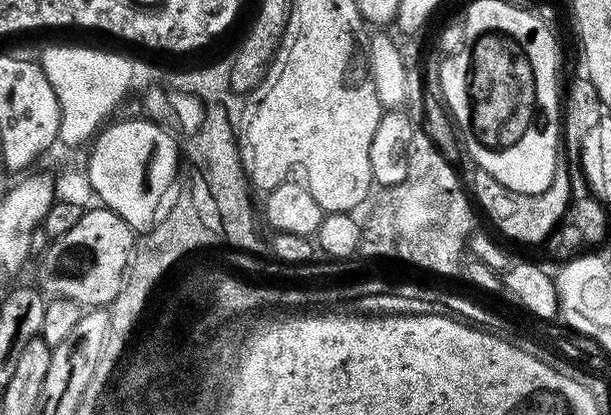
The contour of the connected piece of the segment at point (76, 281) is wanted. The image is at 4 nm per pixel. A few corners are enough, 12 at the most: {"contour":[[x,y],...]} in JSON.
{"contour":[[89,207],[39,253],[41,292],[85,309],[118,298],[134,230]]}

